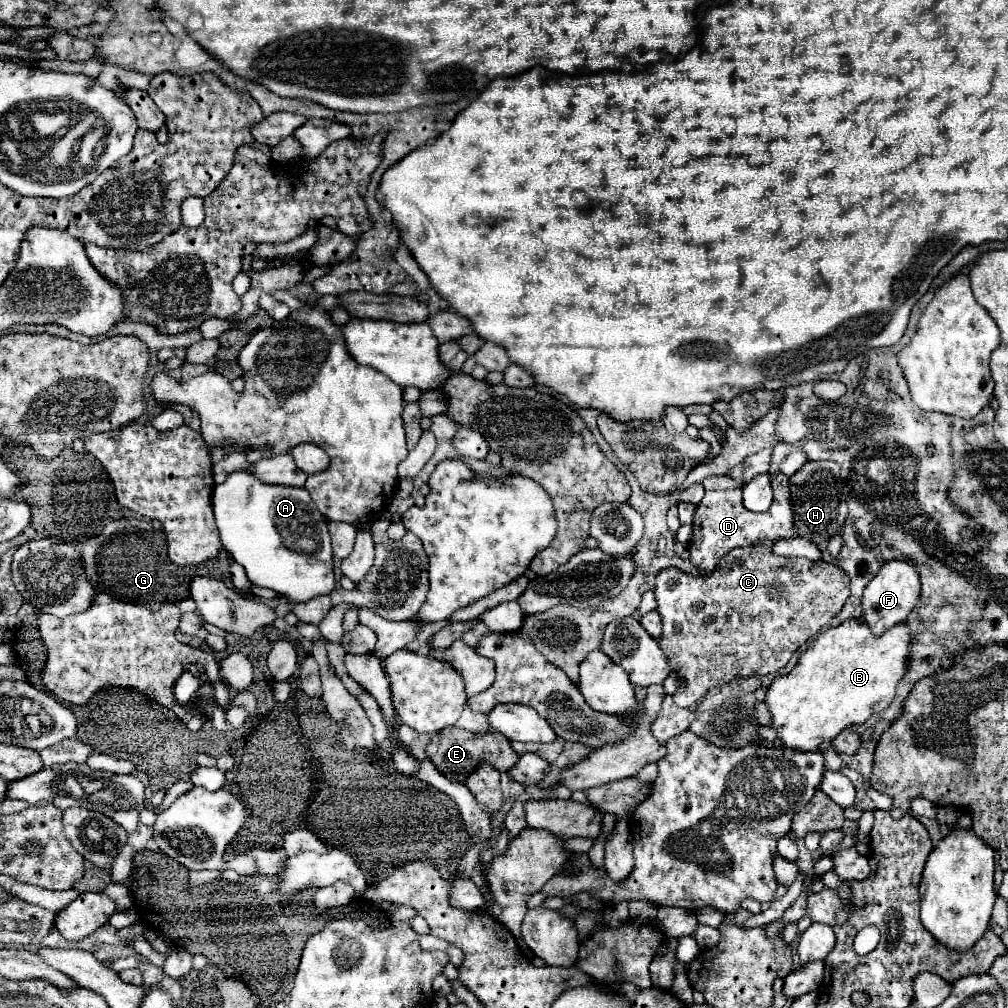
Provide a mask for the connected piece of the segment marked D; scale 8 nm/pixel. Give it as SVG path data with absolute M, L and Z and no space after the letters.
M775 473L771 478L771 486L775 499L769 511L765 513L751 513L743 507L741 501L741 481L735 481L731 477L707 477L703 481L705 497L697 505L695 517L693 517L693 535L689 541L689 553L691 563L701 575L711 573L719 559L725 557L735 547L753 545L757 541L781 541L795 537L795 521L793 521L793 507L791 507L791 491L789 491L789 477L783 473Z

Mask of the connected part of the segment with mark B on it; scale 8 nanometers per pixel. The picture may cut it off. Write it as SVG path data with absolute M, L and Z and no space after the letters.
M847 619L839 627L823 631L799 657L791 673L777 677L767 689L765 703L773 713L773 727L777 729L777 737L783 741L783 747L799 751L817 751L823 741L835 739L843 729L865 723L871 715L885 711L895 697L899 681L909 669L909 647L911 631L905 623L895 625L883 635L873 635L873 631L863 619Z

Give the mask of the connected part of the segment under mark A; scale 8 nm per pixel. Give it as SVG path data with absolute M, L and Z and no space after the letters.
M241 469L233 471L225 479L225 483L213 489L211 505L223 547L231 553L235 563L239 563L245 569L247 579L253 585L273 589L293 603L305 603L313 597L329 595L333 591L335 577L333 577L333 555L331 555L331 539L327 533L327 519L319 513L305 487L269 485L253 477L251 471Z

